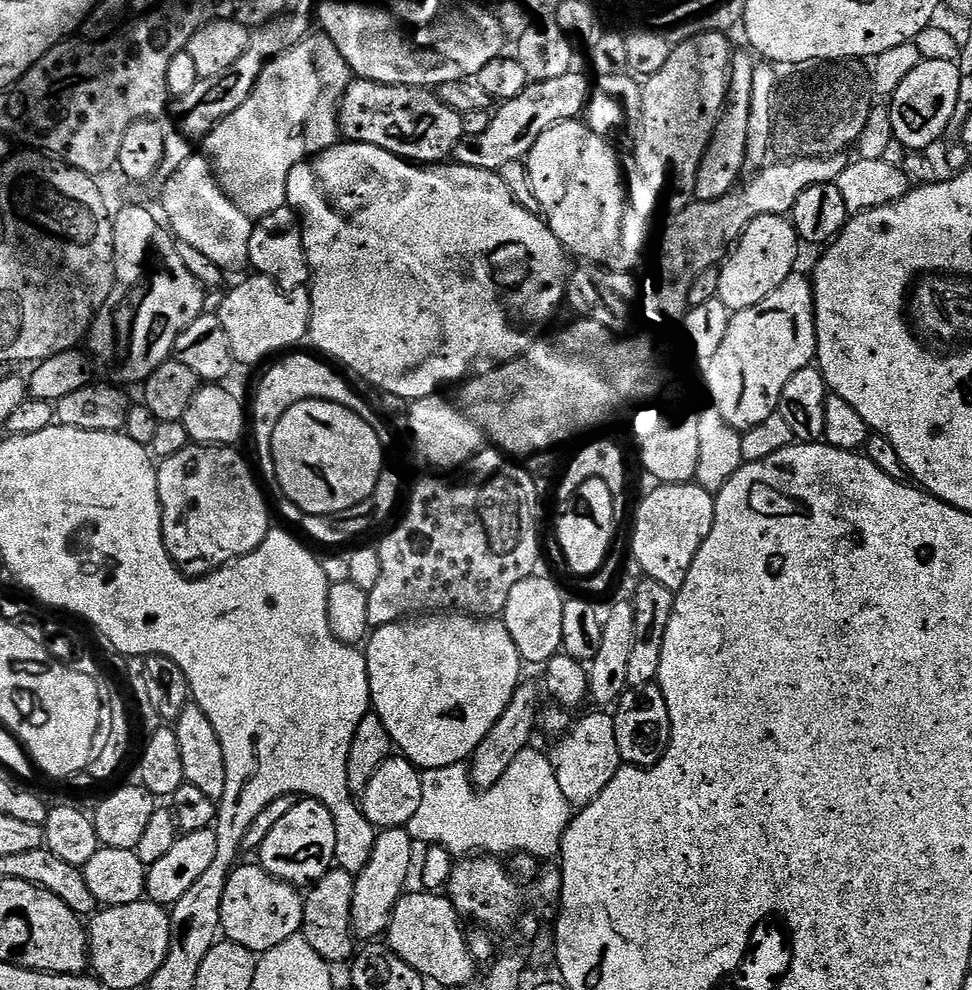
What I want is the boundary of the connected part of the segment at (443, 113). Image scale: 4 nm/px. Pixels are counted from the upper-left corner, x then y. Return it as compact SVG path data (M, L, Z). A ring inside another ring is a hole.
M353 79L344 97L340 100L340 135L353 144L378 146L404 160L413 161L421 166L432 166L444 162L455 153L458 142L465 134L461 113L454 111L442 102L435 91L426 88L411 88L401 84L379 84L373 80Z

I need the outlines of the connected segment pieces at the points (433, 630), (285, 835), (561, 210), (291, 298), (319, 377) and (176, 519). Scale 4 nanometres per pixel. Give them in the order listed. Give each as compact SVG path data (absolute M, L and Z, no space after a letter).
M420 614L415 618L405 618L395 624L387 624L375 629L366 641L366 655L368 658L368 681L372 695L371 707L378 718L382 718L382 726L390 734L393 745L398 749L399 755L404 756L410 763L421 770L441 768L451 764L464 764L476 751L476 747L490 734L492 727L502 718L510 698L522 683L520 668L522 661L518 654L518 646L514 646L514 638L510 638L510 630L506 630L503 619L477 618L459 614Z
M300 798L274 825L274 830L266 834L258 849L258 863L274 878L287 884L311 886L334 866L337 851L336 827L328 807L321 800Z
M579 119L555 124L550 126L550 130L546 130L542 134L542 138L538 138L538 142L534 142L534 146L526 158L528 176L532 185L533 196L537 199L537 209L542 213L548 228L563 242L565 249L573 257L585 256L583 258L585 261L601 268L609 268L615 272L632 272L643 262L644 251L647 250L648 243L652 240L652 223L656 220L656 196L658 196L658 189L650 182L646 182L646 178L640 173L640 167L637 166L635 159L628 158L628 160L623 160L620 157L619 150L612 144L615 143L611 139L598 135L594 130L590 130L587 123L581 122Z
M252 274L249 280L234 285L225 294L218 315L230 338L233 361L237 365L256 364L267 356L275 357L285 350L295 349L292 348L295 344L300 344L303 340L305 343L309 339L312 297L307 287L285 290L279 288L268 276Z
M288 354L283 358L285 360L277 359L272 369L265 374L260 380L260 385L256 388L256 397L252 400L252 408L250 404L250 432L256 436L264 436L264 438L270 438L274 434L274 430L278 426L278 422L282 418L282 414L286 414L286 410L290 410L290 406L294 406L298 402L302 402L307 399L321 399L330 400L336 403L343 401L342 391L345 390L346 384L340 378L339 374L335 372L335 367L330 368L326 364L320 362L321 357L316 354L312 356L292 356L296 354Z
M231 447L184 448L178 454L174 454L174 458L159 461L156 481L164 545L176 567L186 576L206 576L218 568L223 568L225 564L231 564L233 560L250 554L269 534L268 508L264 505L264 496L260 493L251 470L244 465L243 458Z

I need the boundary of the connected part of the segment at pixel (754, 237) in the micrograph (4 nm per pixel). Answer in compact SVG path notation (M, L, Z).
M788 216L754 218L736 244L727 261L728 273L722 276L722 292L729 308L739 310L762 302L787 280L793 279L796 259L800 256L802 237Z

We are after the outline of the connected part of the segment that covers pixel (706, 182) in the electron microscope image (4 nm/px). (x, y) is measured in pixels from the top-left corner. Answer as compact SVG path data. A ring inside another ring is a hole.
M737 55L730 77L730 103L720 117L712 141L698 166L698 182L694 193L696 200L718 199L731 193L741 183L740 175L746 171L748 141L752 137L754 115L752 113L752 74L754 61L748 56Z

